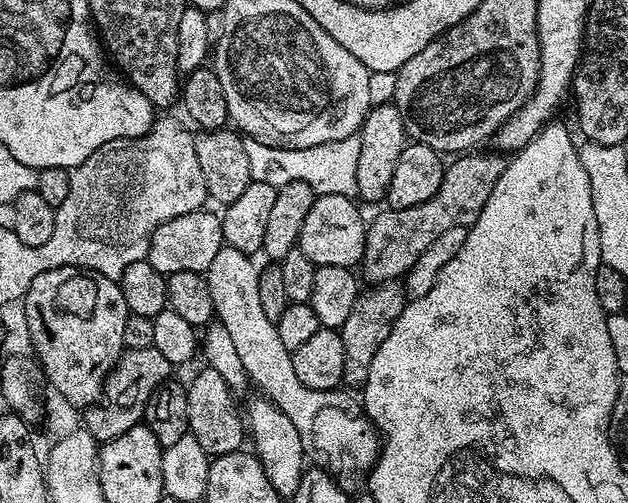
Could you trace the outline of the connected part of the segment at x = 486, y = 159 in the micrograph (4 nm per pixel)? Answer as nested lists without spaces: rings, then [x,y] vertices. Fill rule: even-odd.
[[[467,151],[446,165],[440,187],[432,199],[424,199],[424,203],[416,207],[383,208],[383,213],[376,214],[374,222],[367,224],[366,246],[360,262],[360,273],[365,280],[367,277],[370,283],[381,283],[405,278],[416,259],[420,259],[444,231],[452,227],[469,229],[480,219],[480,211],[484,211],[484,203],[488,203],[488,195],[492,195],[492,187],[496,187],[496,179],[504,175],[507,158],[498,151],[478,152],[482,151]]]

